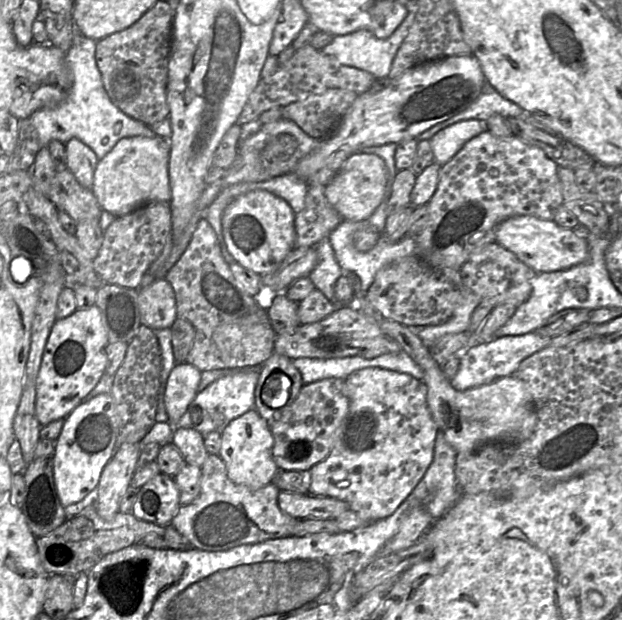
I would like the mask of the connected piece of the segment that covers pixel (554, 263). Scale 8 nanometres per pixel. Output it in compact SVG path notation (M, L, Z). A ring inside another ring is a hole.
M514 216L502 221L495 229L495 242L515 254L535 273L566 270L588 258L588 244L583 236L560 227L553 220L534 216Z

